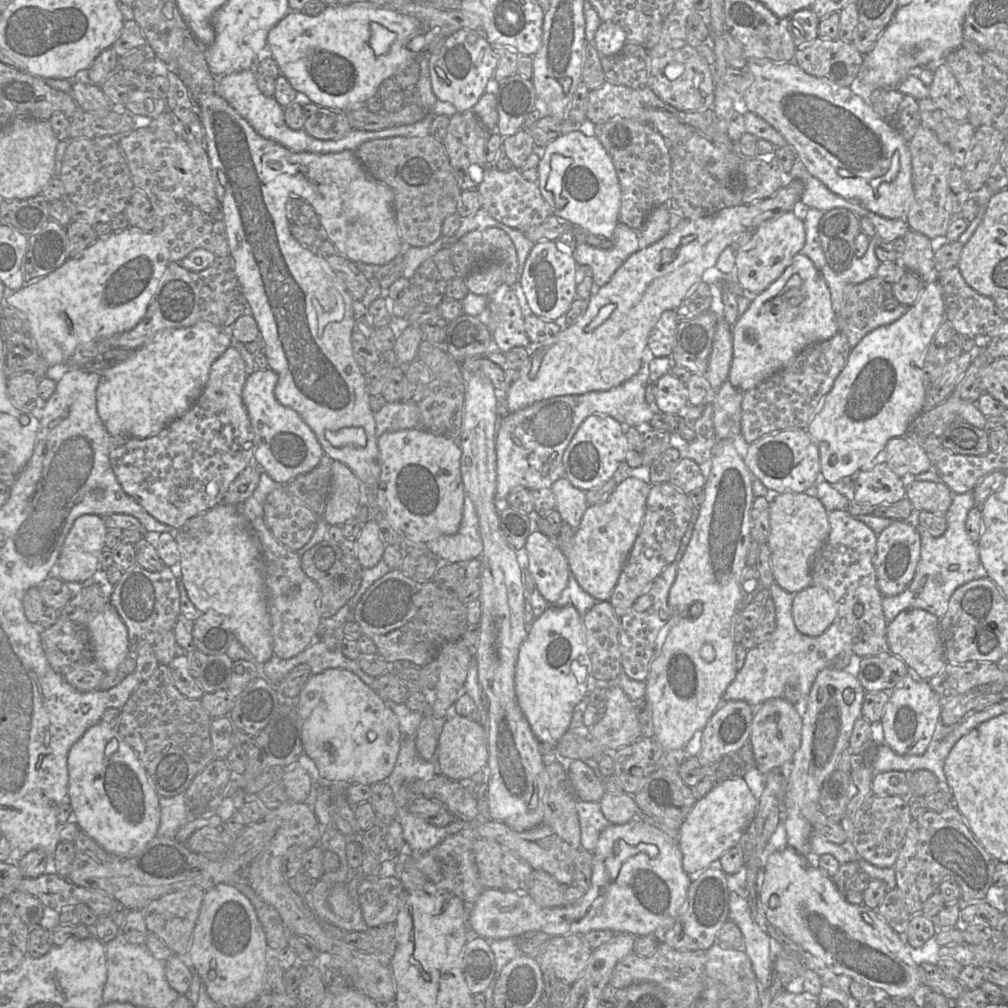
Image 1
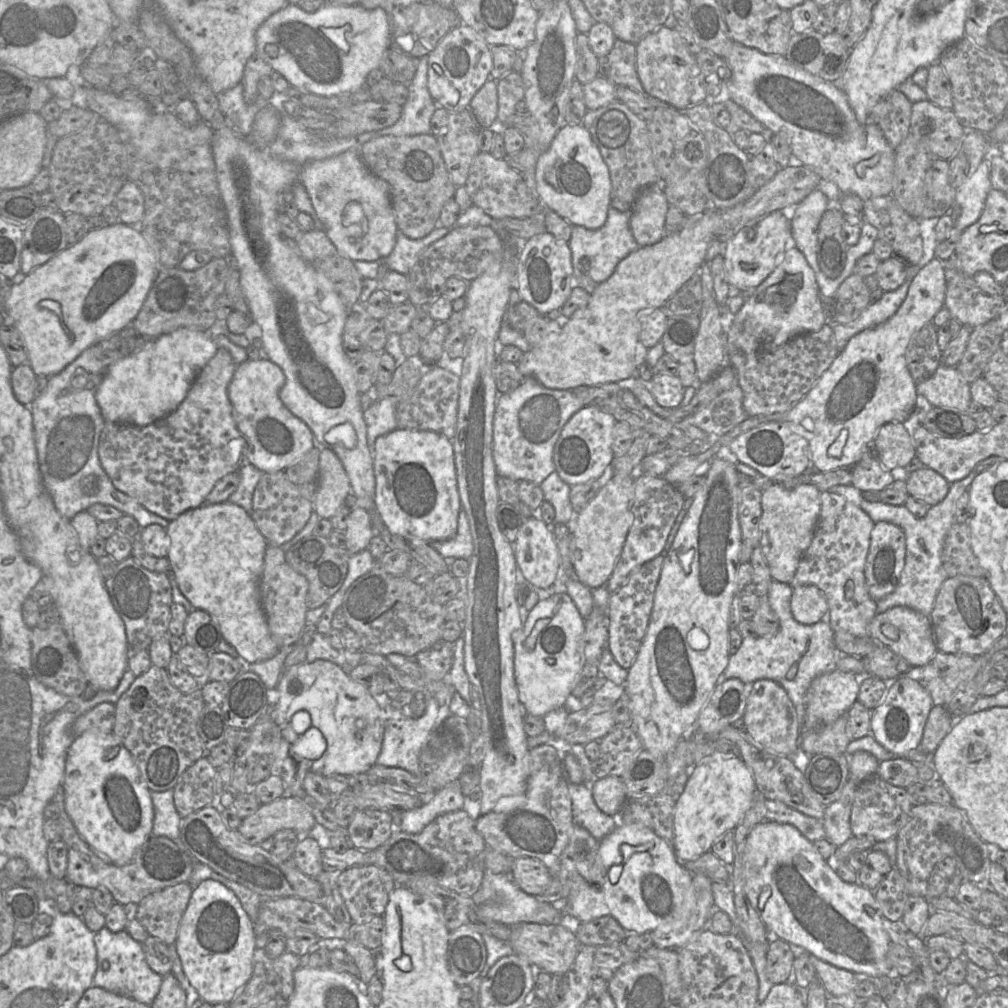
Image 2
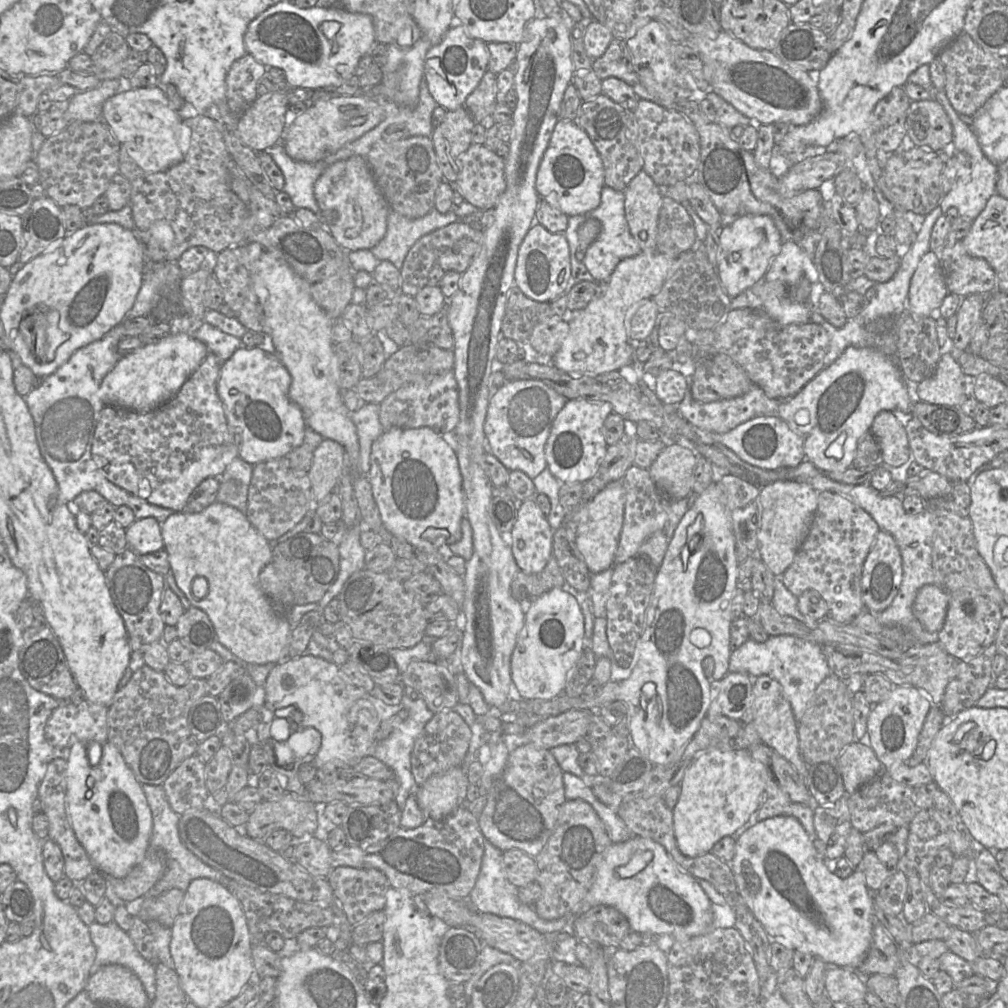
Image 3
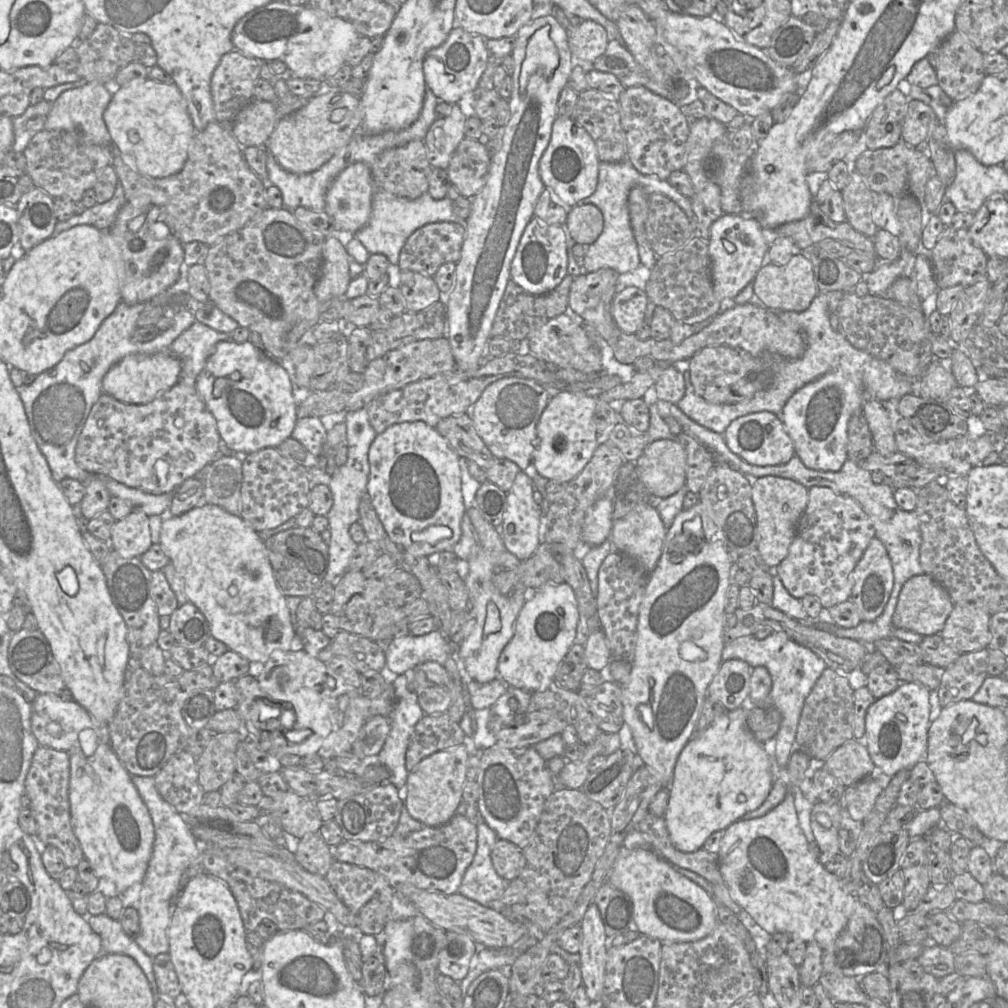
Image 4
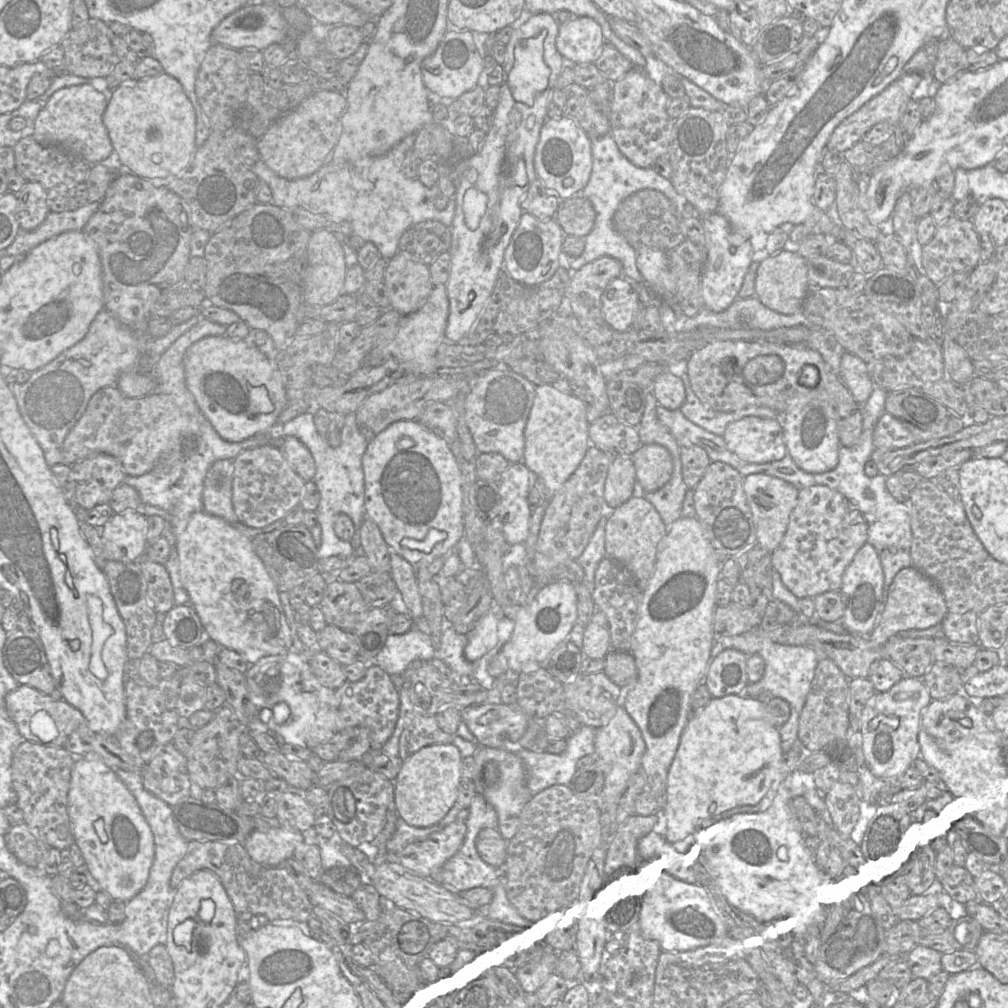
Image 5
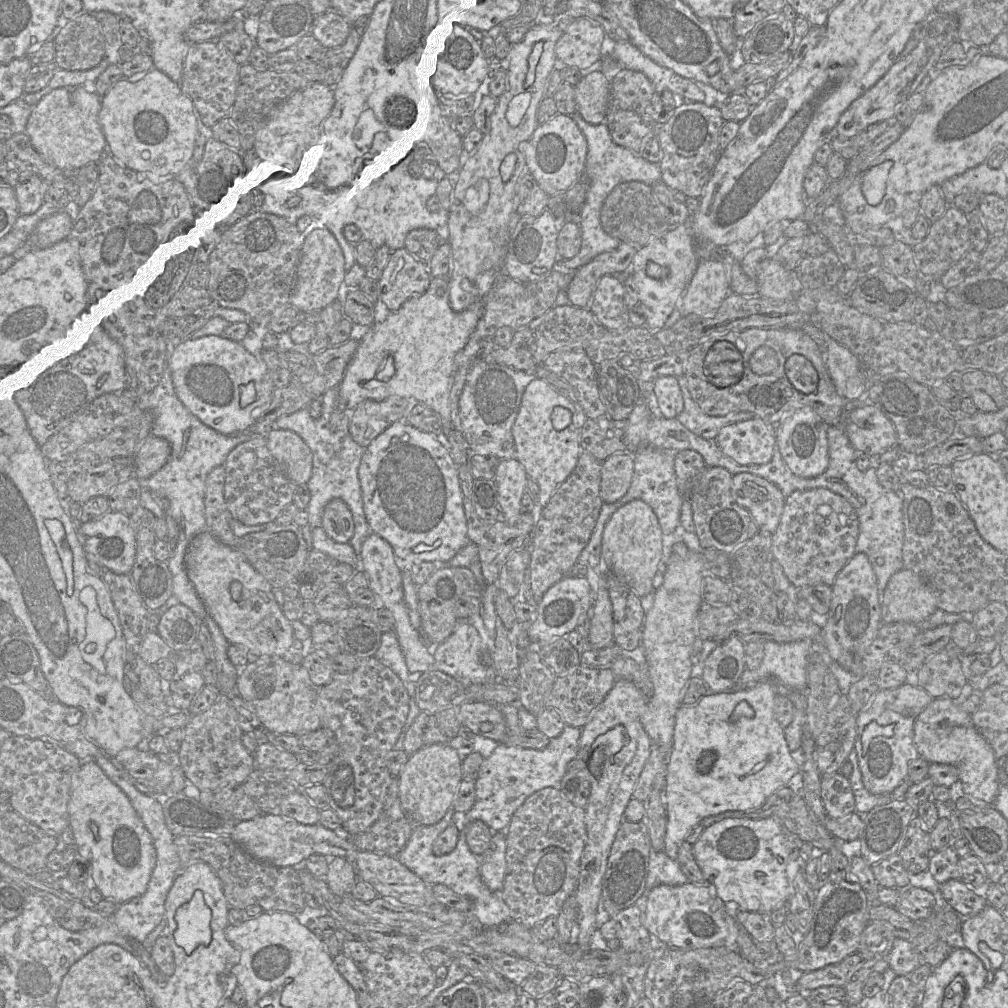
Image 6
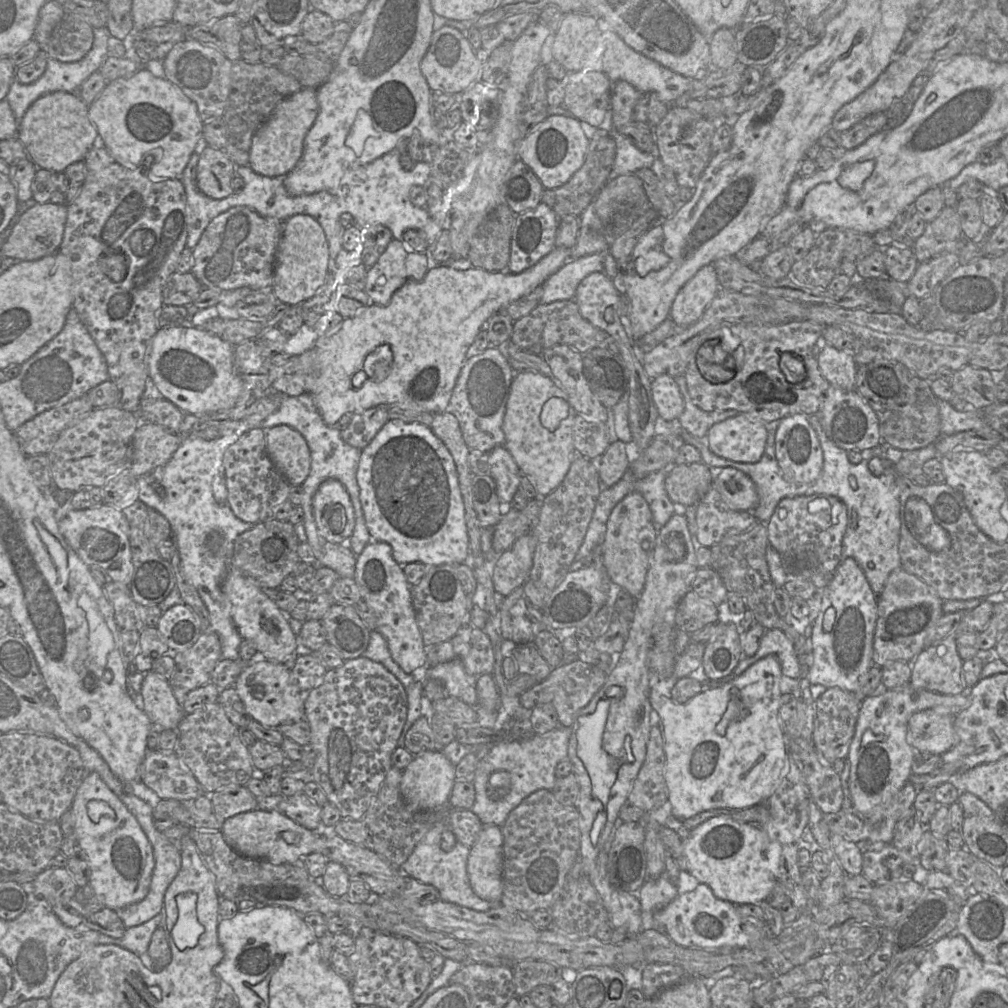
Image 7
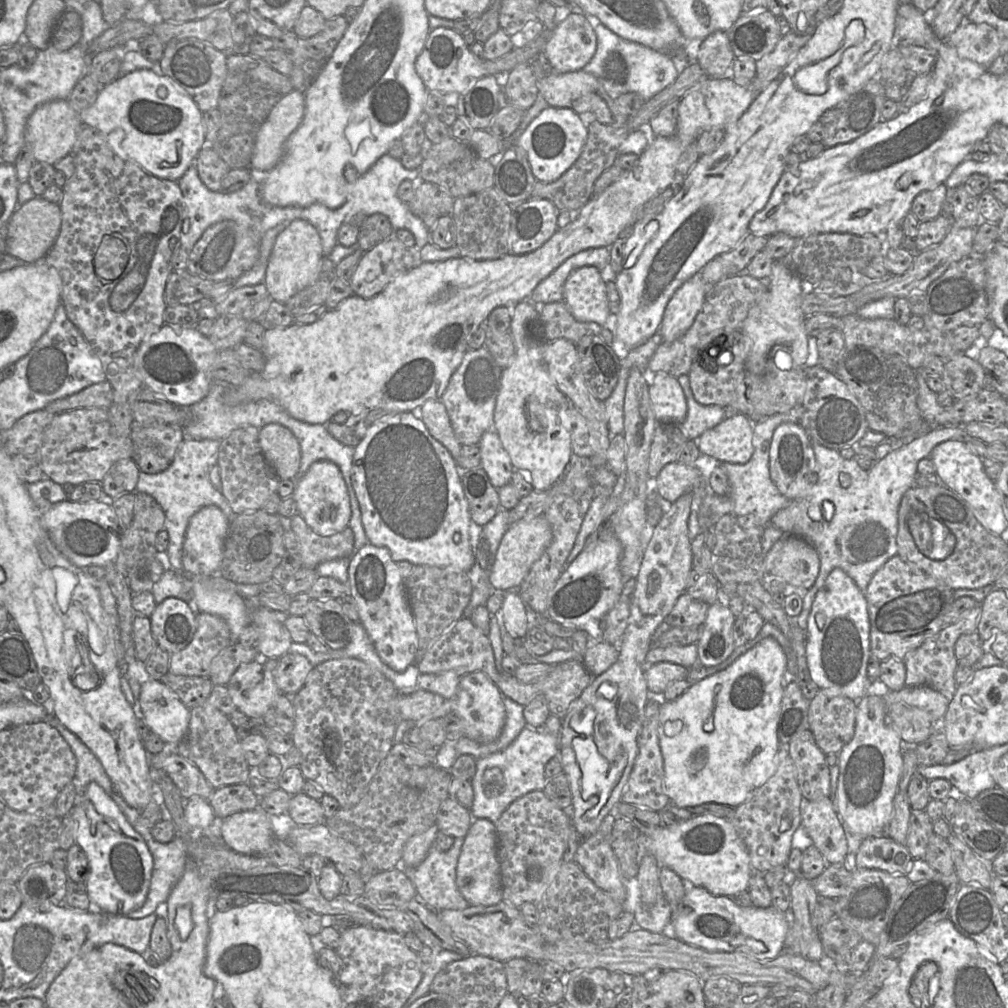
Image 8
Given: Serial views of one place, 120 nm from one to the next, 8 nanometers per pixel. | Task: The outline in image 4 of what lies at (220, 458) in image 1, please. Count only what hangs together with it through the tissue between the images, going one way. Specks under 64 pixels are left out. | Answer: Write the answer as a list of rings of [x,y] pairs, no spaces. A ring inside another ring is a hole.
[[[195,322],[183,332],[180,340],[185,339],[187,341],[183,346],[190,348],[191,353],[190,356],[184,355],[181,378],[153,401],[145,404],[127,404],[102,392],[93,405],[77,442],[75,459],[82,469],[91,475],[110,478],[128,487],[160,495],[174,492],[185,480],[195,477],[220,455],[222,439],[217,422],[198,391],[197,379],[217,343],[232,341],[232,338],[229,334]]]

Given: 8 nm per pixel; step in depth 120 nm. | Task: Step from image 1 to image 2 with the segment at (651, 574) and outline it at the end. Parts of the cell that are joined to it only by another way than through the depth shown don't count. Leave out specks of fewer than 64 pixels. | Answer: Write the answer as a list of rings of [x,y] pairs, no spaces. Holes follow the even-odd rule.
[[[644,472],[640,477],[634,479],[632,504],[634,520],[621,554],[606,584],[610,594],[626,584],[634,569],[664,551],[667,538],[678,514],[683,509],[684,501],[683,494],[663,477],[647,475]]]

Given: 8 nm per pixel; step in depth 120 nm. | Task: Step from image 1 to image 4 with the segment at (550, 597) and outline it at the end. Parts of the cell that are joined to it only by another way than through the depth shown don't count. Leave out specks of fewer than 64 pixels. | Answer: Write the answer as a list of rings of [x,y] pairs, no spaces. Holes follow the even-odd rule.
[[[520,471],[507,494],[507,509],[503,516],[503,534],[506,549],[520,561],[532,556],[540,544],[541,511],[534,507],[533,481]]]

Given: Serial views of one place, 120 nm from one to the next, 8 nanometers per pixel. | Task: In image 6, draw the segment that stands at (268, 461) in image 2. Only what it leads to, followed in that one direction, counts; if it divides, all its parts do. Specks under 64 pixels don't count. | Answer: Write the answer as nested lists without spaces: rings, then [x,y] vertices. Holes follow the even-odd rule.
[[[205,335],[181,341],[170,349],[167,368],[182,404],[203,423],[224,435],[246,432],[266,409],[274,391],[267,367],[260,357],[224,335]],[[248,382],[254,383],[255,396],[243,404],[240,386]]]

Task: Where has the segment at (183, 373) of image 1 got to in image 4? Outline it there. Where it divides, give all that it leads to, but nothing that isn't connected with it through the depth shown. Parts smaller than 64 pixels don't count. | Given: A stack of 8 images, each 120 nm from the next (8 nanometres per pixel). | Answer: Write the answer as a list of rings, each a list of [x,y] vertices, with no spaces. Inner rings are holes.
[[[169,351],[156,354],[131,354],[115,363],[102,380],[104,393],[127,404],[145,404],[172,388],[179,380],[181,361]]]

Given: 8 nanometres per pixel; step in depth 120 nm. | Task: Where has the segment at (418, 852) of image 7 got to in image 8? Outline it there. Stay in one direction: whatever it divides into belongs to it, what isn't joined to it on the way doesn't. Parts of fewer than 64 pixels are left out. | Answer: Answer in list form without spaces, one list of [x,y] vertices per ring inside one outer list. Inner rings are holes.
[[[454,838],[453,846],[447,851],[439,850],[435,844],[431,846],[425,859],[415,867],[402,866],[404,874],[413,883],[417,897],[429,908],[441,910],[463,910],[470,906],[459,892],[456,885],[456,870],[464,838]]]

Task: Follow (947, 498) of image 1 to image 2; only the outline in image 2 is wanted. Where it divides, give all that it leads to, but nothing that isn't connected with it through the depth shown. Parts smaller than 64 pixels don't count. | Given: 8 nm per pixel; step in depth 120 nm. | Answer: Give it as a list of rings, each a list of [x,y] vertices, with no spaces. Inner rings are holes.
[[[923,467],[909,474],[906,484],[909,496],[929,507],[943,501],[950,489],[950,483],[928,467]]]

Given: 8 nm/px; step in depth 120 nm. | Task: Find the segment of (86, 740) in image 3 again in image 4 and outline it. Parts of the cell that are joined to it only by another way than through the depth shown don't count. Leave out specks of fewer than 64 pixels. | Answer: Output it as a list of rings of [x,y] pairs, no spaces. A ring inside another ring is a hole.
[[[37,694],[32,706],[31,731],[39,743],[39,746],[65,751],[68,754],[83,753],[78,740],[78,734],[83,729],[90,729],[96,734],[97,746],[98,744],[110,745],[108,724],[97,721],[77,702],[74,700],[63,701],[56,695]],[[52,721],[57,722],[61,726],[61,734],[58,737],[53,737],[46,731],[46,725]]]

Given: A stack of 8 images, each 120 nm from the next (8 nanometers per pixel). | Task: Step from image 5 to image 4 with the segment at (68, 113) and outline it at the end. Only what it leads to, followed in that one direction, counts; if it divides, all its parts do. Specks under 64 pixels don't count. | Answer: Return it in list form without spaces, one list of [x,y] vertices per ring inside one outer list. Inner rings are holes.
[[[86,82],[82,86],[62,92],[52,103],[46,115],[44,130],[79,131],[88,141],[96,145],[112,145],[111,136],[103,120],[112,94],[99,82]]]

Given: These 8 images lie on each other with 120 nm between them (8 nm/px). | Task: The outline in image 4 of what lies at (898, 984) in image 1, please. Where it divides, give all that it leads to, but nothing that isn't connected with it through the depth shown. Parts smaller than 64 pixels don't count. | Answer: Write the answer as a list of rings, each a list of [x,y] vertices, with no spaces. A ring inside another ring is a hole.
[[[797,748],[791,751],[786,765],[786,785],[788,792],[783,801],[764,816],[750,819],[737,820],[728,826],[720,841],[718,852],[719,871],[729,889],[733,900],[757,923],[757,925],[769,934],[784,933],[790,939],[801,940],[805,943],[814,941],[822,949],[832,945],[839,934],[845,928],[849,917],[853,912],[855,895],[851,874],[857,874],[861,867],[863,855],[869,841],[879,830],[891,808],[896,805],[897,795],[902,783],[909,778],[910,772],[899,770],[893,775],[877,797],[874,807],[862,822],[862,831],[855,851],[849,857],[851,873],[845,878],[837,878],[829,873],[825,866],[816,860],[811,854],[808,841],[801,830],[797,812],[794,806],[794,798],[791,788],[799,786],[804,777],[805,770],[809,766],[810,757]]]

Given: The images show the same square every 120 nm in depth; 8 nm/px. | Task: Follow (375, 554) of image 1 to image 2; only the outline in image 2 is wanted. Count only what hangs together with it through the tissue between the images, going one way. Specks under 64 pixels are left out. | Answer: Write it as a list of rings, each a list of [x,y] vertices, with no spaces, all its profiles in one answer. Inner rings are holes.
[[[361,507],[351,510],[347,528],[344,531],[346,549],[350,555],[367,549],[374,534],[370,514]]]

